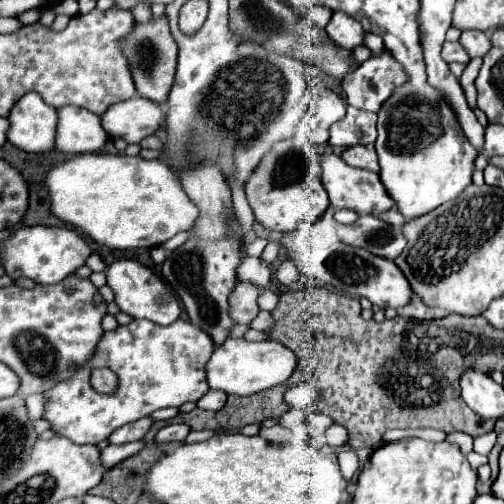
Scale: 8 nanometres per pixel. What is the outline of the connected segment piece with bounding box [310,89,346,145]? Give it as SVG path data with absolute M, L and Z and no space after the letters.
M324 89L318 103L316 103L316 109L314 109L314 117L318 121L318 131L312 131L312 135L310 135L312 145L328 143L330 125L340 121L344 115L346 115L344 99L336 91Z

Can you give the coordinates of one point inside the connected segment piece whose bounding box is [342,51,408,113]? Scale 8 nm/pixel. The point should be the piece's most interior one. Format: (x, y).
(373, 82)

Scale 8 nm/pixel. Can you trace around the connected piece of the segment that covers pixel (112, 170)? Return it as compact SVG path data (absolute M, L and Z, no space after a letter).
M122 153L76 155L48 171L46 189L54 217L110 249L156 247L196 221L196 205L188 201L178 175L160 159L146 161Z

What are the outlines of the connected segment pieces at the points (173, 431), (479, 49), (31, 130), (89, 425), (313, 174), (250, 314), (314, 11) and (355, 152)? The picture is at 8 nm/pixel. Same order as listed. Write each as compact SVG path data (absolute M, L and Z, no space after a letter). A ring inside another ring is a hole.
M170 423L170 425L164 425L164 427L156 433L156 443L158 443L158 445L172 443L172 441L184 443L184 439L186 439L188 433L190 433L190 427L188 427L186 423Z
M464 31L460 37L460 43L464 45L466 53L470 55L470 59L476 57L484 57L490 49L492 49L492 41L490 41L490 33L488 37L482 31Z
M26 93L8 115L12 129L8 141L26 153L48 153L56 147L58 111L44 103L38 93Z
M134 319L128 325L116 327L114 331L106 331L98 345L94 355L80 367L74 371L74 375L70 379L64 379L60 383L56 383L52 389L44 391L44 419L50 423L50 429L56 435L68 437L74 443L90 443L96 445L100 441L104 441L114 429L138 421L142 417L148 417L152 411L156 409L164 409L164 407L180 407L188 401L198 401L200 397L204 397L208 393L208 383L206 383L206 363L210 359L214 351L214 341L212 337L208 337L208 333L204 333L198 325L190 323L190 321L174 321L168 327L160 327L152 321L146 319ZM96 367L108 367L112 369L118 379L118 391L114 395L100 395L92 389L90 385L90 371Z
M290 137L286 141L280 141L272 147L270 153L264 155L258 169L252 173L252 177L246 183L246 197L256 215L256 221L260 221L266 229L272 229L272 231L294 231L300 223L312 225L312 223L320 221L320 217L330 207L330 201L328 201L328 195L324 193L324 187L320 185L316 157L318 157L316 147L312 147L302 137Z
M242 281L236 283L236 287L232 289L230 293L230 317L236 321L236 323L250 323L256 315L258 315L258 299L260 295L260 289L252 287L252 285L244 285Z
M320 7L308 9L308 19L316 25L316 29L324 29L330 23L330 17L332 17L332 13L328 13L326 9L320 9Z
M354 145L354 147L348 147L348 149L342 151L342 159L348 165L358 167L358 169L368 169L368 171L374 171L374 173L380 171L374 145Z

